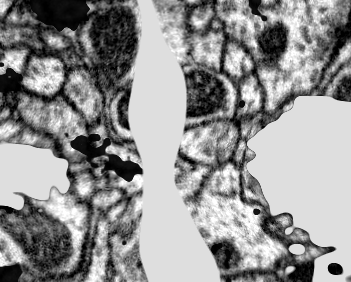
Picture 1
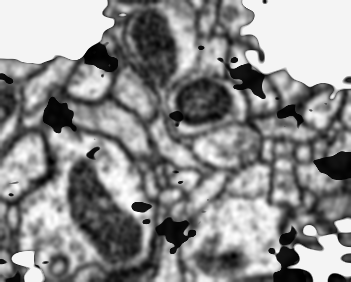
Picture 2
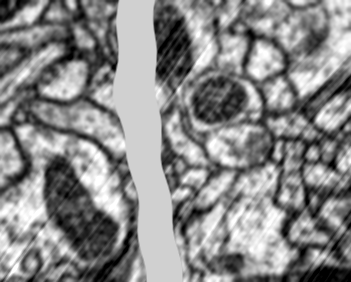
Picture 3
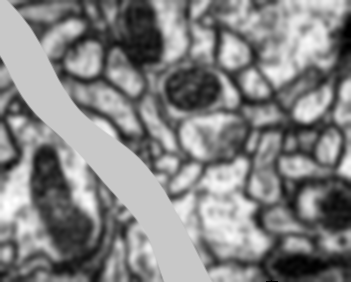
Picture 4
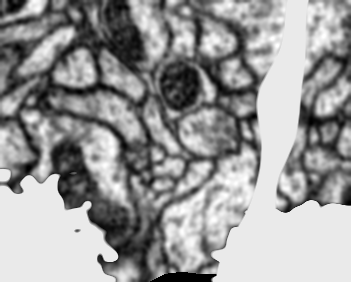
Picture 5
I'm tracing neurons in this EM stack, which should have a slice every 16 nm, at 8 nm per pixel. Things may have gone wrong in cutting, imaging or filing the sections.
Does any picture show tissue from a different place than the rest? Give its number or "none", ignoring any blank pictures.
none

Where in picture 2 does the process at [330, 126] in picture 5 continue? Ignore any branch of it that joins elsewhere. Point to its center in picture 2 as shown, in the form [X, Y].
[319, 147]

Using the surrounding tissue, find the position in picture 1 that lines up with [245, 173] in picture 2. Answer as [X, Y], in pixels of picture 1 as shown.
[219, 171]

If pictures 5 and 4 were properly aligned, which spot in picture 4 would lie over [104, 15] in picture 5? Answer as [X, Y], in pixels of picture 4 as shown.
[123, 16]

